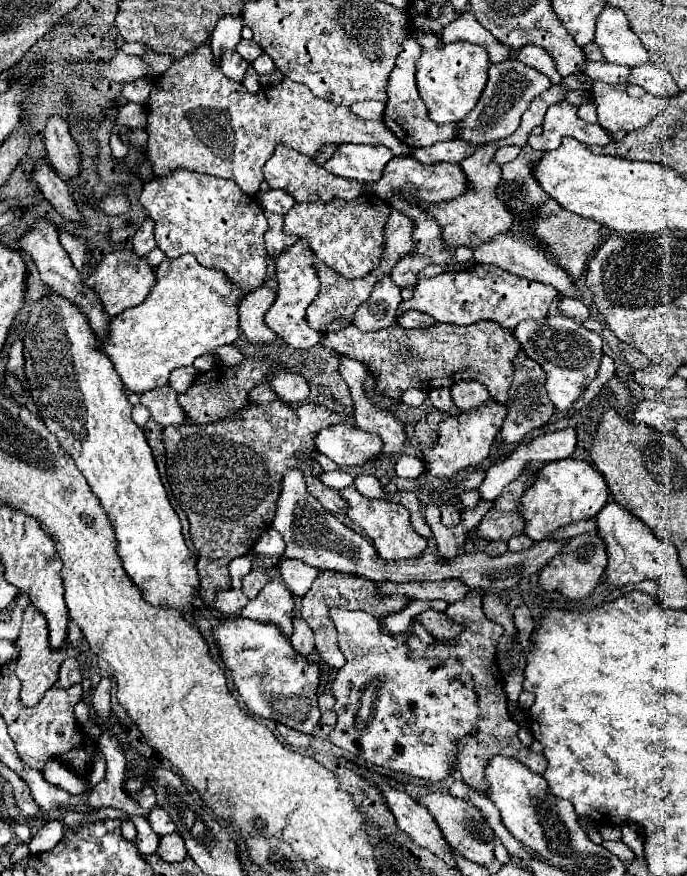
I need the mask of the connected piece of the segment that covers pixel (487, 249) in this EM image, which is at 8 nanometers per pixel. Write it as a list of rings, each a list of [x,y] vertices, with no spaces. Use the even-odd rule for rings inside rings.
[[[511,232],[495,236],[491,242],[475,248],[473,254],[475,254],[475,260],[479,264],[495,264],[495,266],[499,266],[499,268],[503,268],[503,270],[507,270],[511,274],[517,274],[521,278],[527,278],[527,280],[533,280],[533,282],[541,282],[541,284],[549,284],[549,286],[557,288],[561,296],[575,298],[575,300],[583,298],[581,288],[573,282],[573,278],[569,278],[569,274],[565,274],[565,270],[561,270],[557,264],[547,260],[543,254],[539,254],[531,246],[525,246],[523,242],[519,242],[519,238],[515,238],[515,234],[511,234]]]

